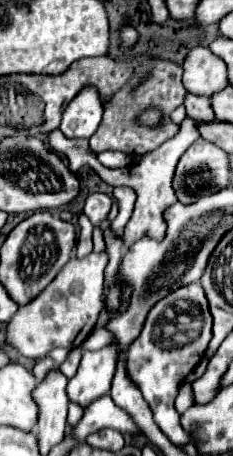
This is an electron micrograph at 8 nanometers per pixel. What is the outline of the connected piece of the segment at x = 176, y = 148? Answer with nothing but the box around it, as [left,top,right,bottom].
[92,117,200,245]

